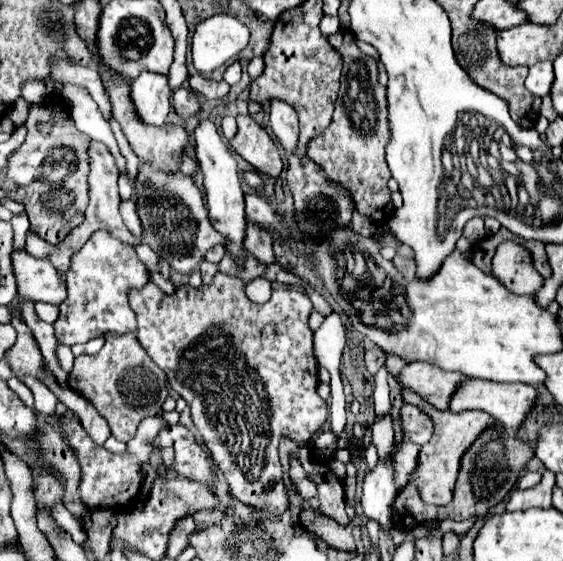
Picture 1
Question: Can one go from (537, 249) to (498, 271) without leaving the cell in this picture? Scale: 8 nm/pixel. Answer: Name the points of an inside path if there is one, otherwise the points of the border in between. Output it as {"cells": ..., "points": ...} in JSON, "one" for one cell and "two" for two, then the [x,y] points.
{"cells":"two","points":[[520,244],[523,245],[530,252],[531,260],[533,266],[535,267],[535,270],[539,272],[539,274],[544,279]]}

